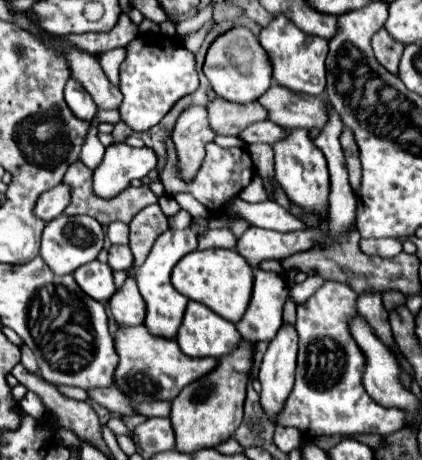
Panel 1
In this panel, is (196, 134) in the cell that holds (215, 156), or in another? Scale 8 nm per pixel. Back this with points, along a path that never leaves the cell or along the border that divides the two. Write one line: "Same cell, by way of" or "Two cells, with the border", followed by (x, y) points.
Two cells, with the border (195, 175), (197, 174), (197, 169), (200, 169), (201, 161), (203, 161), (205, 156), (205, 145), (208, 145), (210, 142), (214, 141)

